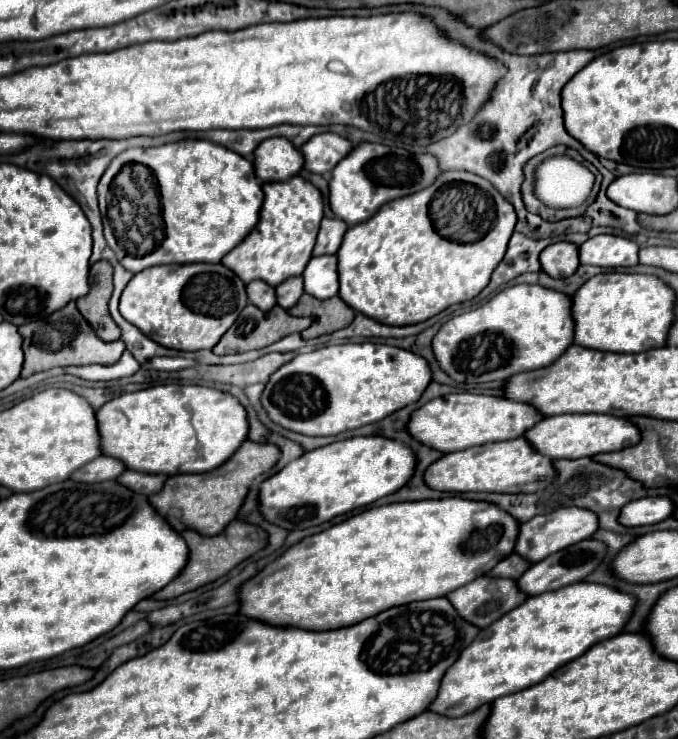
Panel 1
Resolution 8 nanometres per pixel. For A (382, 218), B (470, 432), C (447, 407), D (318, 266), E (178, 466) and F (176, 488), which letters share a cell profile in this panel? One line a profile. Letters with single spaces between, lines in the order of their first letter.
A
B C
D
E
F

